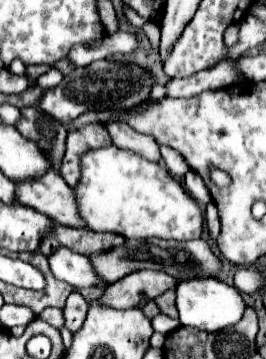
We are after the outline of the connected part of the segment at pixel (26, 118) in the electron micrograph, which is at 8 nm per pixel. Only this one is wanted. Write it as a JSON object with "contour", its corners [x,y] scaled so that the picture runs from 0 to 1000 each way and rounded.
{"contour":[[[83,301],[75,318],[83,323],[60,340],[75,373],[120,384],[188,435],[195,457],[218,474],[248,418],[248,351],[180,323],[173,312],[150,312],[143,301]]]}

